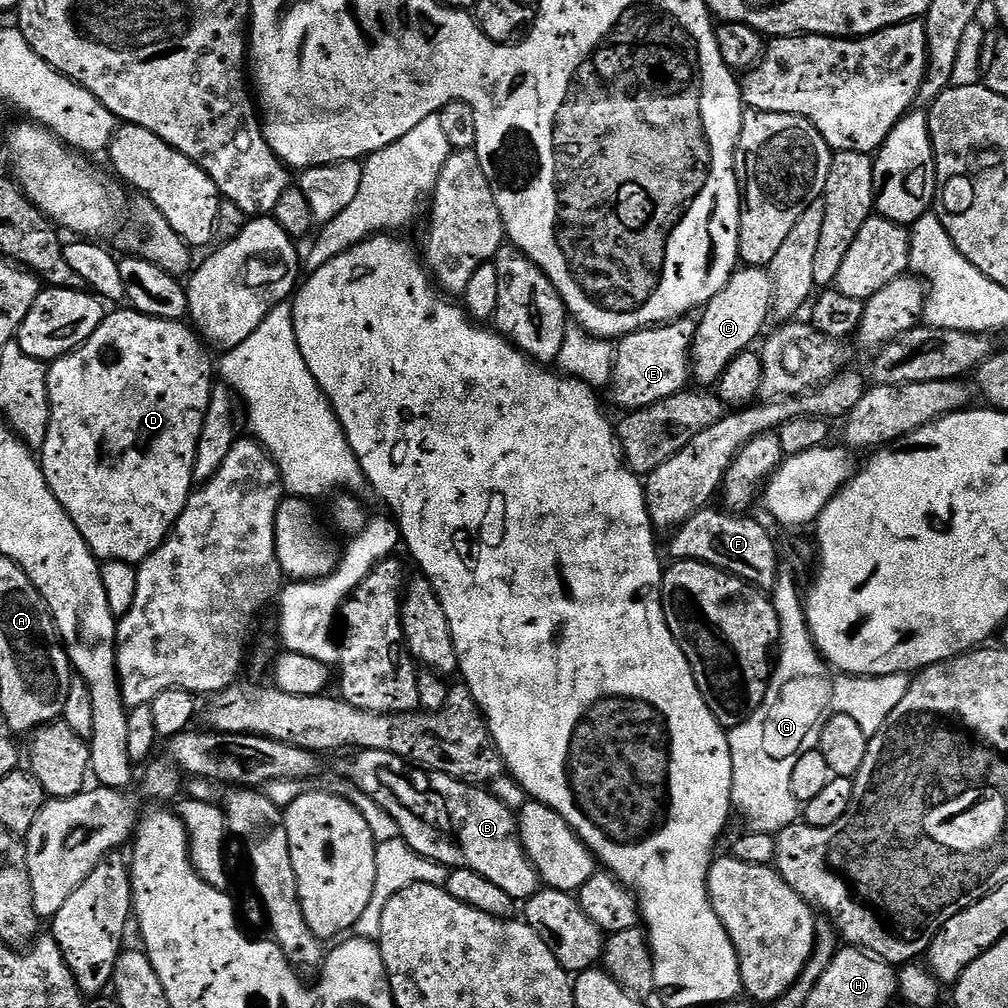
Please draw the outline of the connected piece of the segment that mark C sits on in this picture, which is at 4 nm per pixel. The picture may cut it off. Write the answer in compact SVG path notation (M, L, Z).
M747 266L737 267L733 272L730 282L714 294L714 298L709 304L704 305L698 316L698 325L696 337L692 343L692 367L690 376L693 381L696 380L700 386L714 386L722 378L726 366L730 364L735 356L749 351L756 339L761 339L765 331L764 322L770 318L772 310L772 277L762 268L749 268Z

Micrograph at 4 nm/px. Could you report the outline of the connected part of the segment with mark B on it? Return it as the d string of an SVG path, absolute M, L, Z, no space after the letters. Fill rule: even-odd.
M360 750L348 764L348 776L352 784L364 796L376 800L383 815L394 821L400 831L399 839L406 841L419 856L443 864L445 868L465 868L474 870L474 874L482 874L494 886L506 890L510 898L518 902L529 900L540 891L542 881L536 875L528 855L520 841L520 826L518 816L513 809L502 806L491 791L480 786L464 784L461 780L450 778L441 772L427 768L418 768L406 760L399 760L394 754L382 750Z

